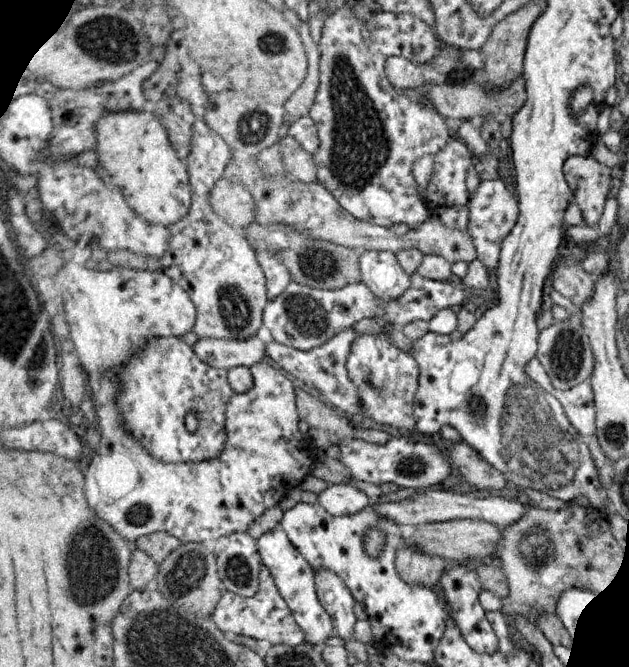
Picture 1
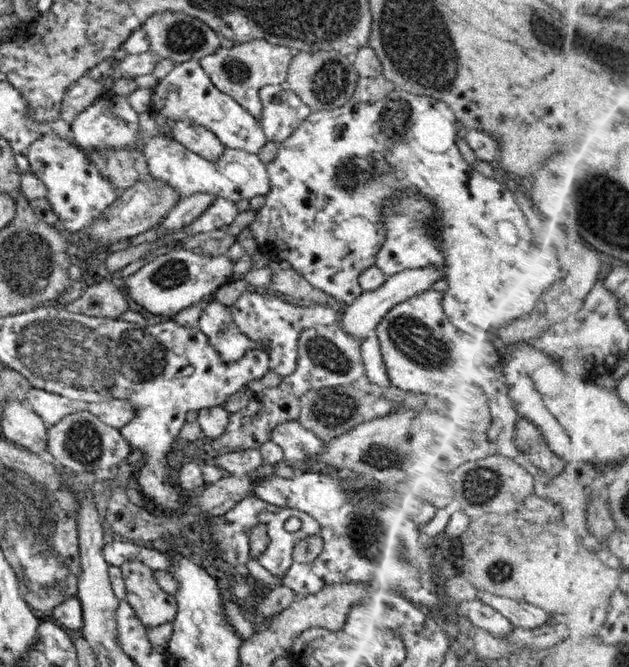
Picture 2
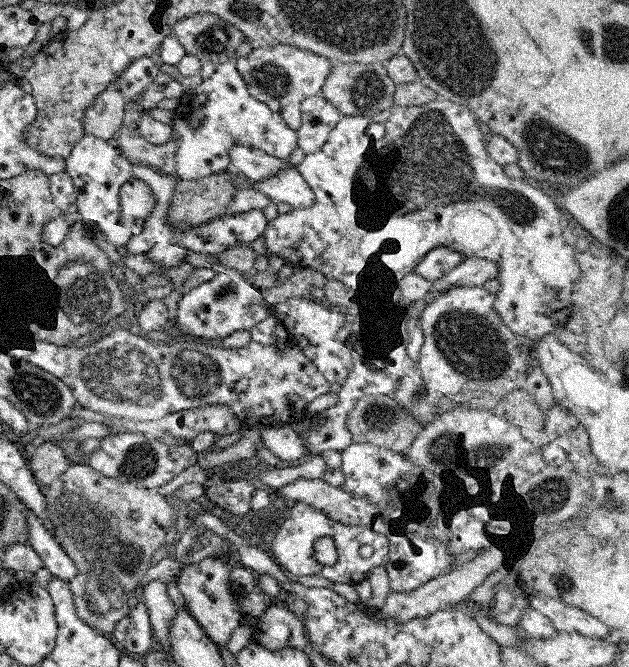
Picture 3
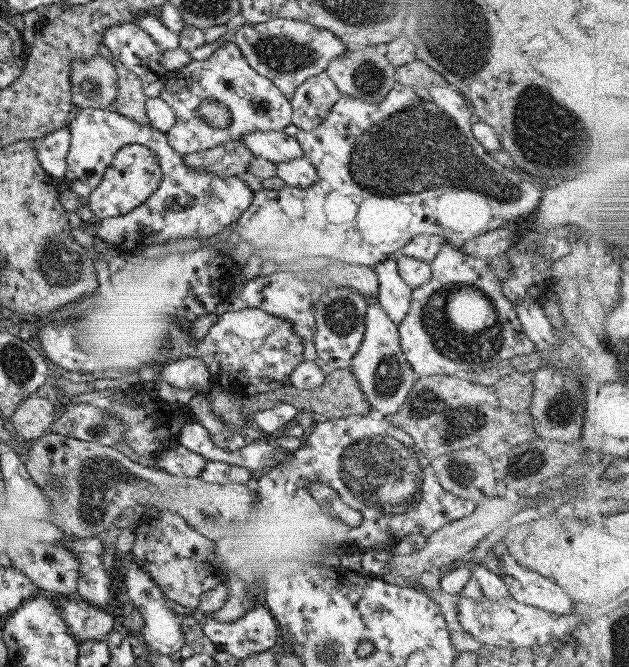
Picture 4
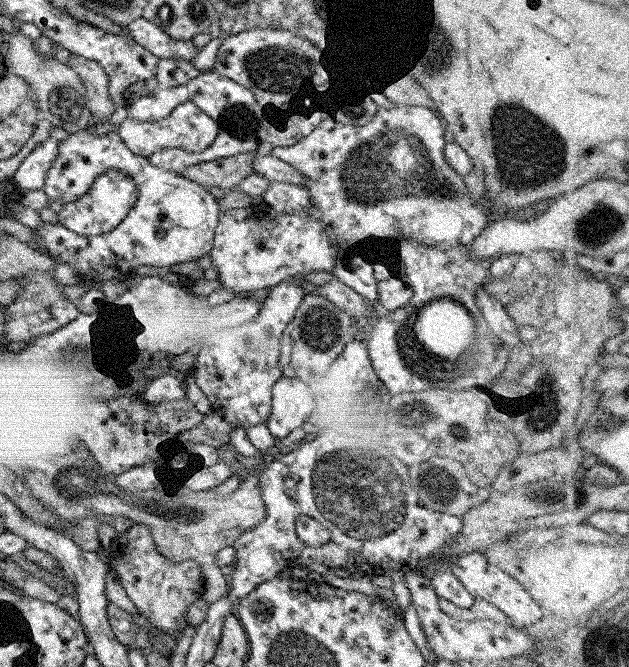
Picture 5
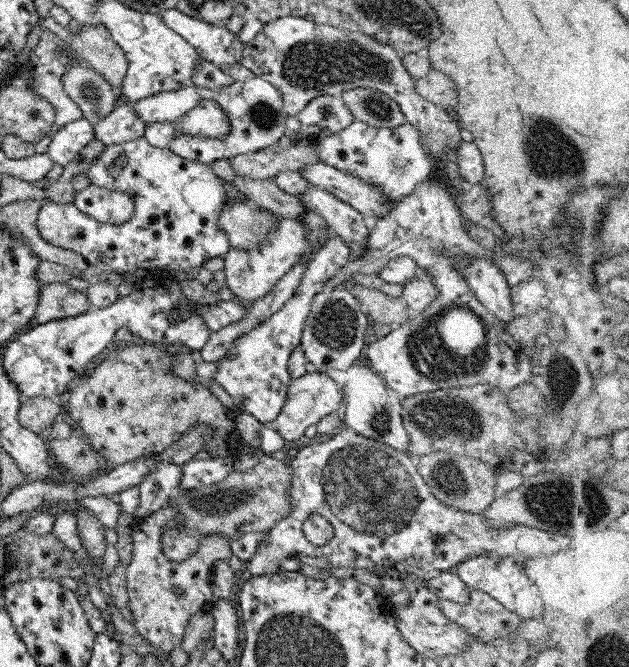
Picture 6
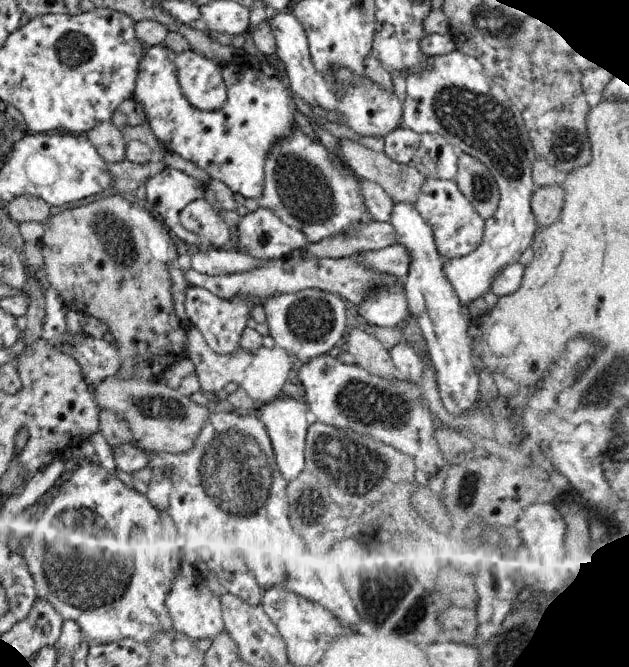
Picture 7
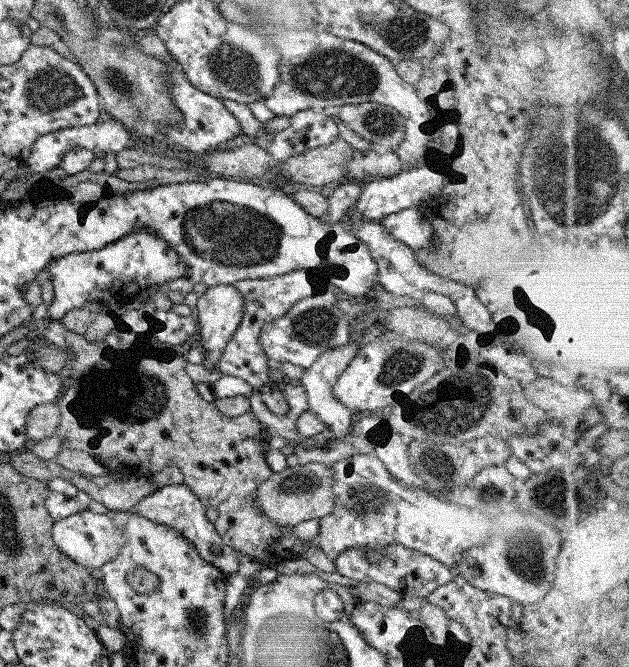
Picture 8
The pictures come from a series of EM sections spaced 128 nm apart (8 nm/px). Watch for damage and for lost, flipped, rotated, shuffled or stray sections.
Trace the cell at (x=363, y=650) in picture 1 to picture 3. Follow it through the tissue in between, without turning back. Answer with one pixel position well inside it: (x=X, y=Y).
(x=255, y=165)

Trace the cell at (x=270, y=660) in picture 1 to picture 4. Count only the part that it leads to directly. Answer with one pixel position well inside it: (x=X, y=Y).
(x=204, y=1)

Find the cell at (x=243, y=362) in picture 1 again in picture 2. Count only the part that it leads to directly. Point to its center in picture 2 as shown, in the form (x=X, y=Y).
(x=361, y=317)

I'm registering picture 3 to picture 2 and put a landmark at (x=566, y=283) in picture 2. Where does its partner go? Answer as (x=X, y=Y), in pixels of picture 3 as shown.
(x=600, y=289)

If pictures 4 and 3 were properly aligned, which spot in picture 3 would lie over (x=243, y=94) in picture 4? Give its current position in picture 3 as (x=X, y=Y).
(x=248, y=121)

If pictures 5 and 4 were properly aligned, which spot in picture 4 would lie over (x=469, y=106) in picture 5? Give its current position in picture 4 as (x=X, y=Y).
(x=494, y=91)

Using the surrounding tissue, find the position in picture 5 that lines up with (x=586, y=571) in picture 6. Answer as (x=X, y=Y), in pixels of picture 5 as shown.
(x=582, y=566)

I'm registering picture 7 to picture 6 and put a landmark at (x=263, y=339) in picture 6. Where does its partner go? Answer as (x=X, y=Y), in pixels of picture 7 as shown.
(x=245, y=286)

